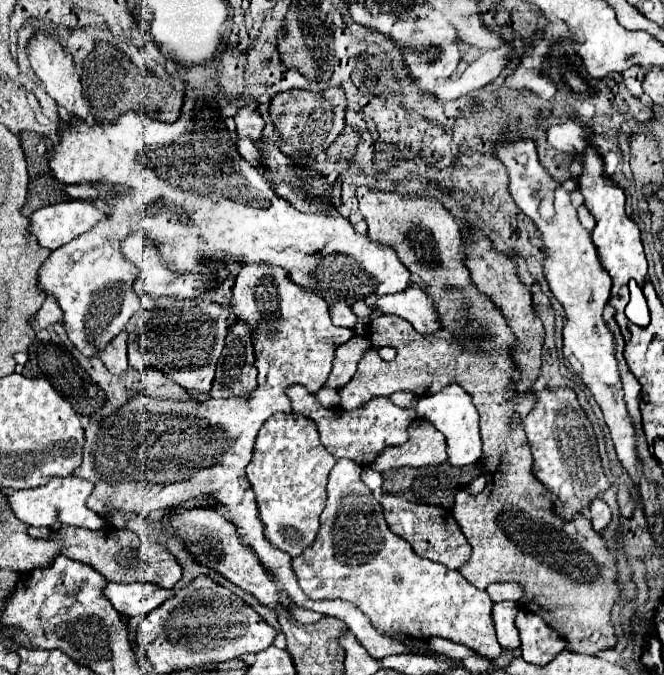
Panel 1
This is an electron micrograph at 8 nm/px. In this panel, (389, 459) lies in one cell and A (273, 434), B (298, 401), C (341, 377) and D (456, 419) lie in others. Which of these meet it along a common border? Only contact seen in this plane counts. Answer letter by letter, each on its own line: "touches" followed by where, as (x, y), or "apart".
A: apart
B: touches (397, 444)
C: apart
D: touches (440, 432)

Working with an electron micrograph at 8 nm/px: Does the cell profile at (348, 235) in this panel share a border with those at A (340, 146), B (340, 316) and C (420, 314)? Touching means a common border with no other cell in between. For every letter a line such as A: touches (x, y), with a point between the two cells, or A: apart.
A: apart
B: touches (337, 299)
C: touches (394, 292)

